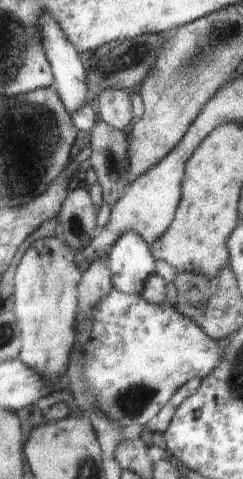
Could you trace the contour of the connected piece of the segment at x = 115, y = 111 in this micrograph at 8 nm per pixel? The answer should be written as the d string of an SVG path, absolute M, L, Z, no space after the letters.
M107 88L99 94L99 100L95 103L98 118L117 130L133 122L133 112L130 92L126 90L113 90Z

